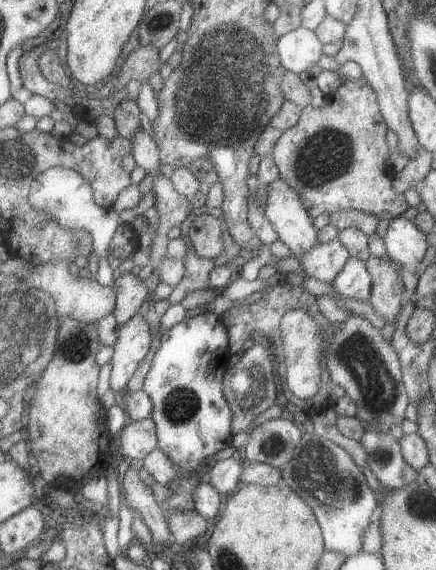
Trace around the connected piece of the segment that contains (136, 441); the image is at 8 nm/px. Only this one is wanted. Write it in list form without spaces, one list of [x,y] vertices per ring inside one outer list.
[[[153,418],[133,421],[124,427],[121,435],[121,451],[125,457],[146,459],[152,451],[160,449],[157,422]]]

